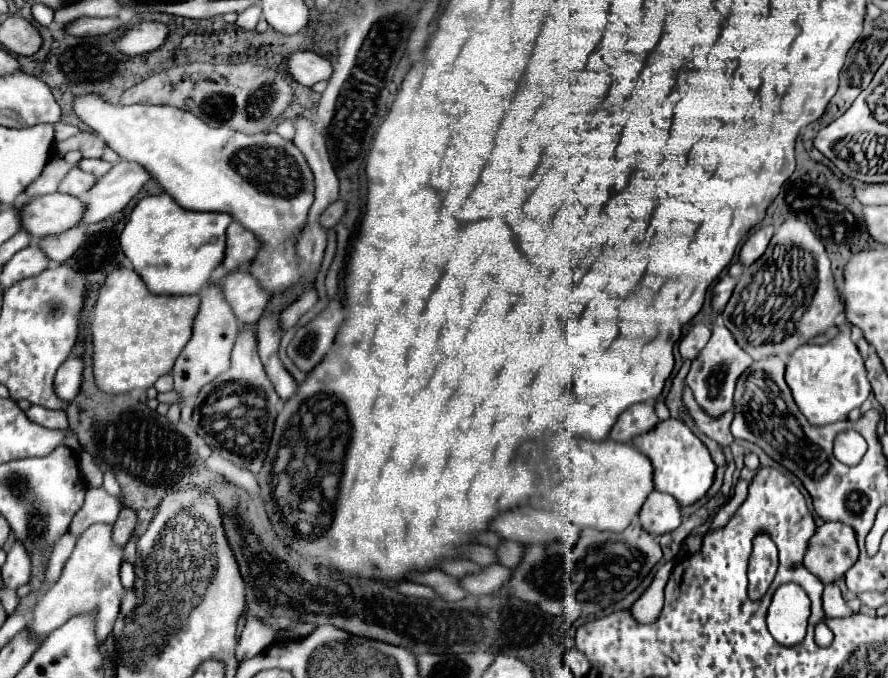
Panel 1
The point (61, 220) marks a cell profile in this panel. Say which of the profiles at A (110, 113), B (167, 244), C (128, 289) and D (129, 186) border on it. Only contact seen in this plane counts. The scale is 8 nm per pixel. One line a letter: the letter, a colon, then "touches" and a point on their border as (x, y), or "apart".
A: apart
B: apart
C: apart
D: touches (83, 212)

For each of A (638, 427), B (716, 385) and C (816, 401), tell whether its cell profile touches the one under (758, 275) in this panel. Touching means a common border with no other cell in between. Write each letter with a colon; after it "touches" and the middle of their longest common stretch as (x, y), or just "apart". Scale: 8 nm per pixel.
A: apart
B: touches (735, 340)
C: touches (796, 347)

